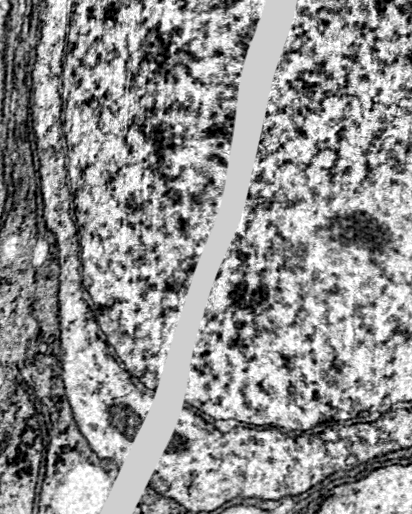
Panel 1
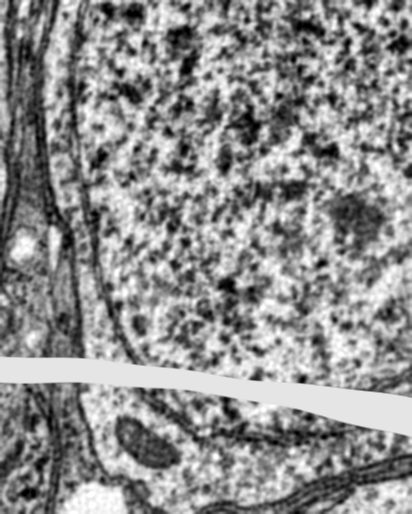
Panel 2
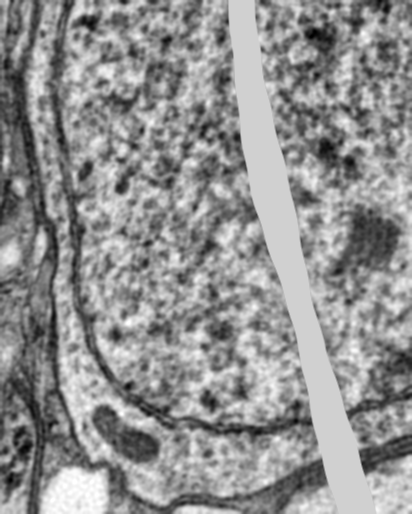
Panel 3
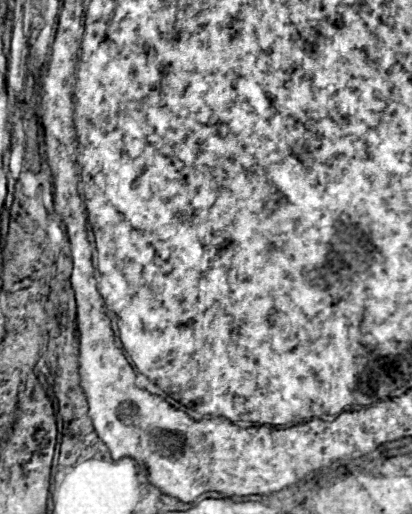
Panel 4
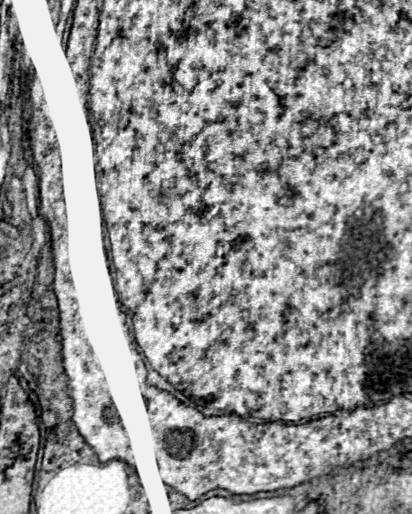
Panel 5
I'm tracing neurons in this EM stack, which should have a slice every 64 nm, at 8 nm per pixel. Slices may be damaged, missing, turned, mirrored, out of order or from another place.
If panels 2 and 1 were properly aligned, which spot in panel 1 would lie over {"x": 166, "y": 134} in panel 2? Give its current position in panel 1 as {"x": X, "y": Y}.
{"x": 142, "y": 136}

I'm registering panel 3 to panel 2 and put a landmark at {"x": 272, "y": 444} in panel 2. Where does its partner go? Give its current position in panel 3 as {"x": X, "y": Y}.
{"x": 256, "y": 433}

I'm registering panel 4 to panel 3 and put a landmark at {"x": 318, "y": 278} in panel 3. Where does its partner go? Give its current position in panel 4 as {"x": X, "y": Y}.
{"x": 304, "y": 281}

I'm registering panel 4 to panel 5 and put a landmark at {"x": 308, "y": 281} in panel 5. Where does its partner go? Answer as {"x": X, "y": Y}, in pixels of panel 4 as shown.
{"x": 296, "y": 285}

